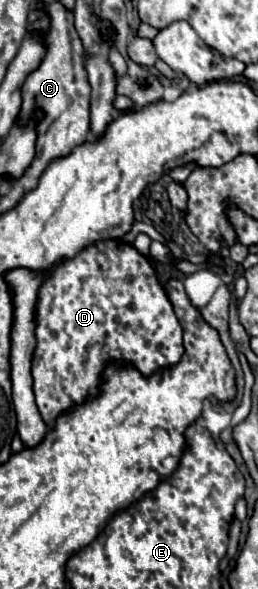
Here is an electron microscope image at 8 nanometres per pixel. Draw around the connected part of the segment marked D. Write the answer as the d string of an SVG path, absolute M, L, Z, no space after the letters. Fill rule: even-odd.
M118 239L92 243L84 247L76 257L60 263L54 269L54 273L40 289L36 323L38 343L32 359L34 393L40 415L50 429L60 413L68 411L76 403L84 403L86 399L96 397L102 381L102 371L108 361L132 361L140 373L152 375L156 369L180 361L184 353L182 327L174 315L172 303L156 279L152 265L134 249L134 245Z

